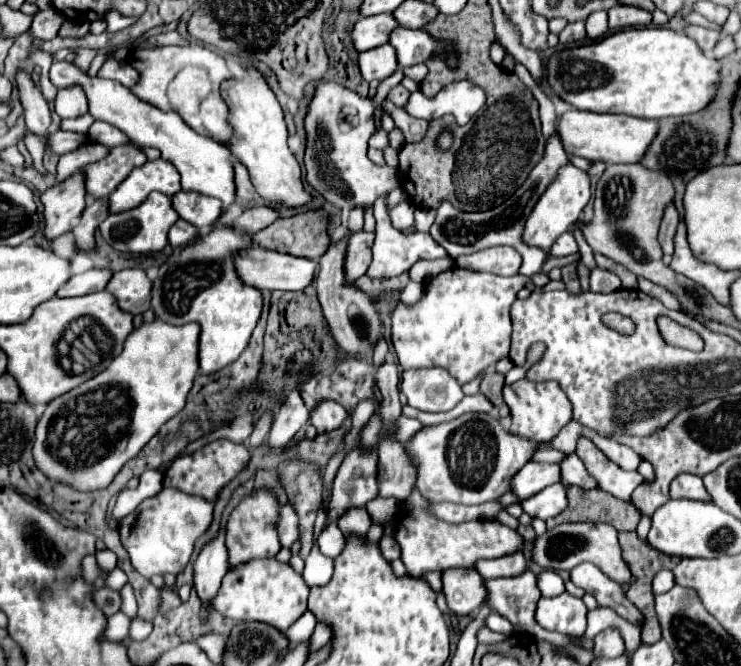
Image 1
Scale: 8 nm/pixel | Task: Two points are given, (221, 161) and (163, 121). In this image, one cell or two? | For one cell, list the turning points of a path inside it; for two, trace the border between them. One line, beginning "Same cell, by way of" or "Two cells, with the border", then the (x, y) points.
Same cell, by way of (191, 149)

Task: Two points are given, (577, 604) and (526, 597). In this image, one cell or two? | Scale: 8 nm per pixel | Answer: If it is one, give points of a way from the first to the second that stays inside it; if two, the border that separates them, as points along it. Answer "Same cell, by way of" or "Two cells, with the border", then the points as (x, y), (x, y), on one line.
Two cells, with the border (542, 597), (537, 602), (535, 610), (535, 620), (541, 628), (555, 631), (556, 633), (568, 634), (572, 637), (584, 637)

